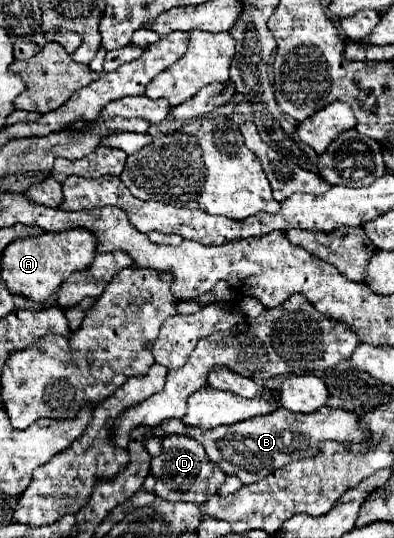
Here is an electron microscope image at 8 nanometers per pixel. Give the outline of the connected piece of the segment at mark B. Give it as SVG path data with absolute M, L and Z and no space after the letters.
M278 408L276 412L268 416L254 416L252 420L236 422L232 426L220 426L212 430L204 428L188 428L182 420L164 420L160 424L160 430L168 434L184 434L202 444L208 458L226 474L238 476L244 484L252 484L256 480L262 480L264 476L272 474L276 468L300 460L304 456L314 456L318 450L318 444L322 440L364 440L364 432L358 428L358 416L354 412L346 412L340 408L318 408L310 414L296 414L288 412L286 408Z

